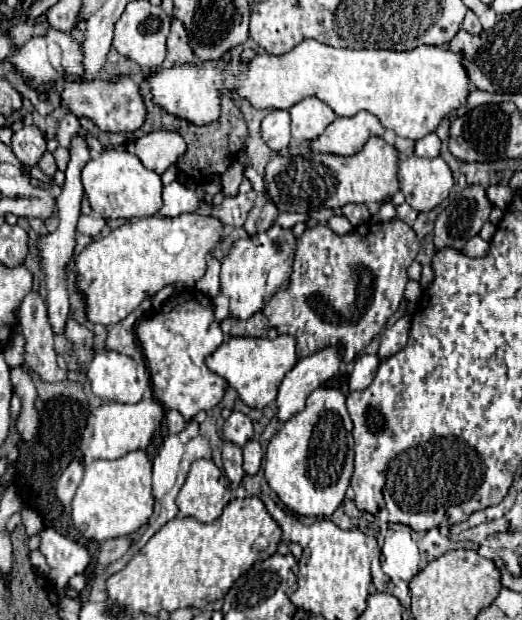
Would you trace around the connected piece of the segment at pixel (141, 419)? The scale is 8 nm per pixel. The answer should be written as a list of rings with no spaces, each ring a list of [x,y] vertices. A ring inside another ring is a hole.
[[[155,399],[139,401],[135,405],[121,405],[121,403],[107,403],[97,407],[87,417],[87,427],[81,437],[79,453],[85,455],[85,465],[95,459],[119,459],[131,451],[145,449],[151,443],[155,429],[163,419],[163,407]]]

